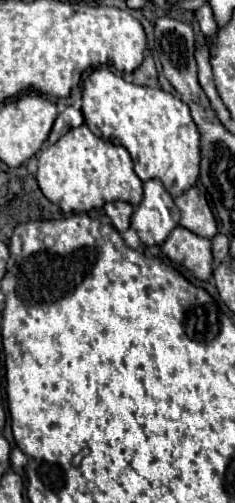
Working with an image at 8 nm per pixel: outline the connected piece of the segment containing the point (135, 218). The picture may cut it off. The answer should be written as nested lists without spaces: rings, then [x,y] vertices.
[[[160,180],[144,182],[144,198],[132,214],[132,228],[146,246],[164,244],[166,236],[178,226],[178,210],[174,198]]]

